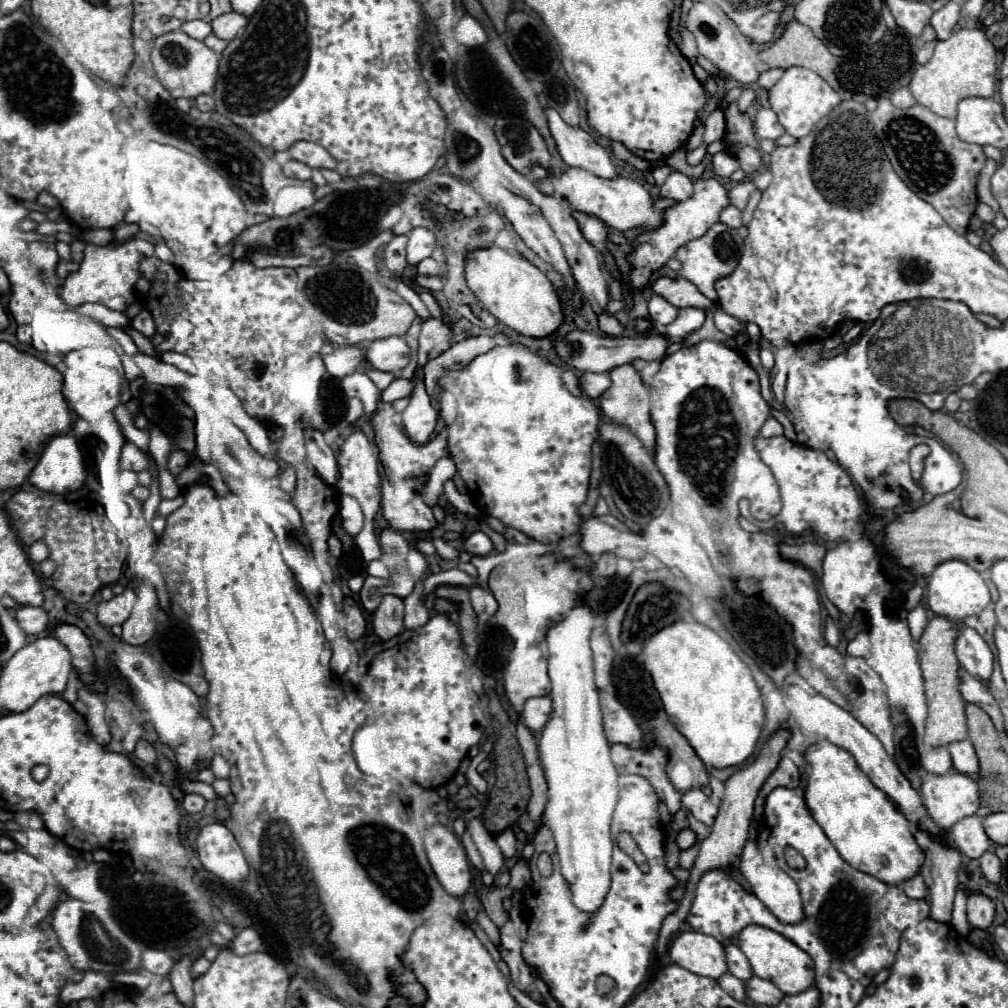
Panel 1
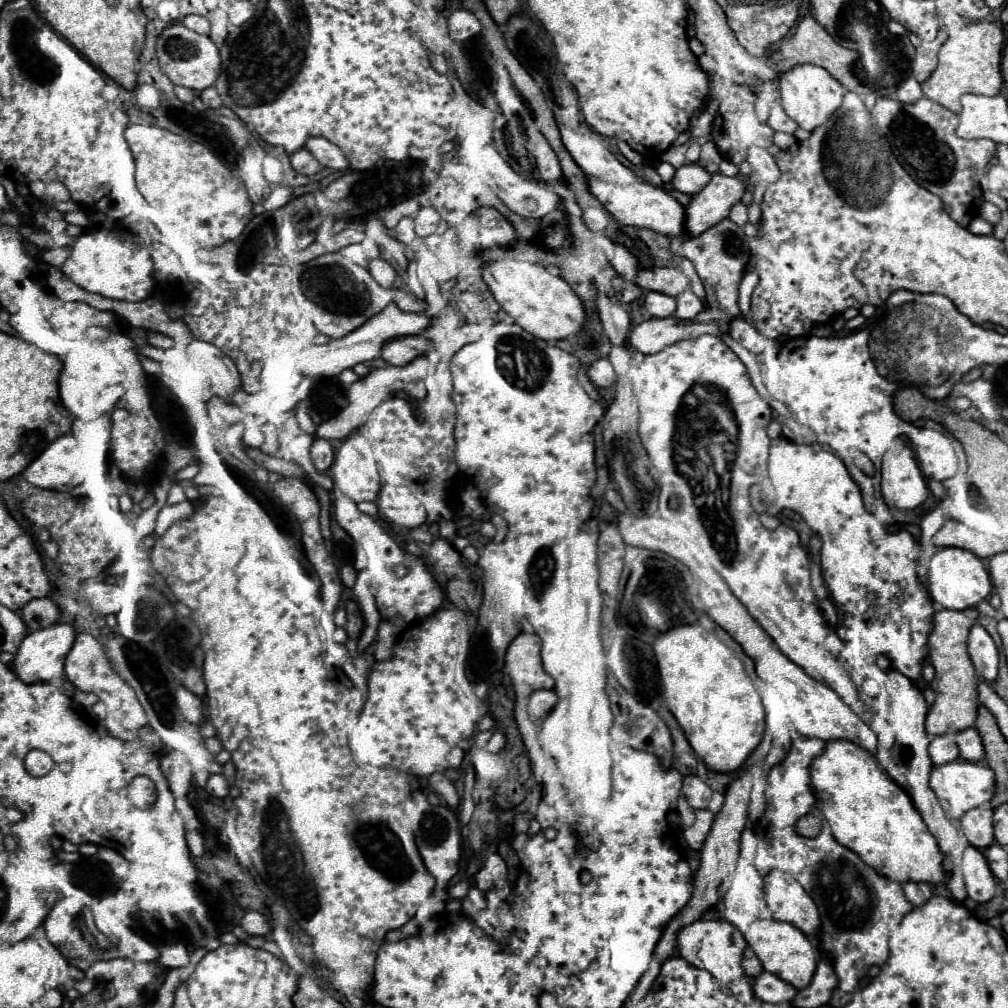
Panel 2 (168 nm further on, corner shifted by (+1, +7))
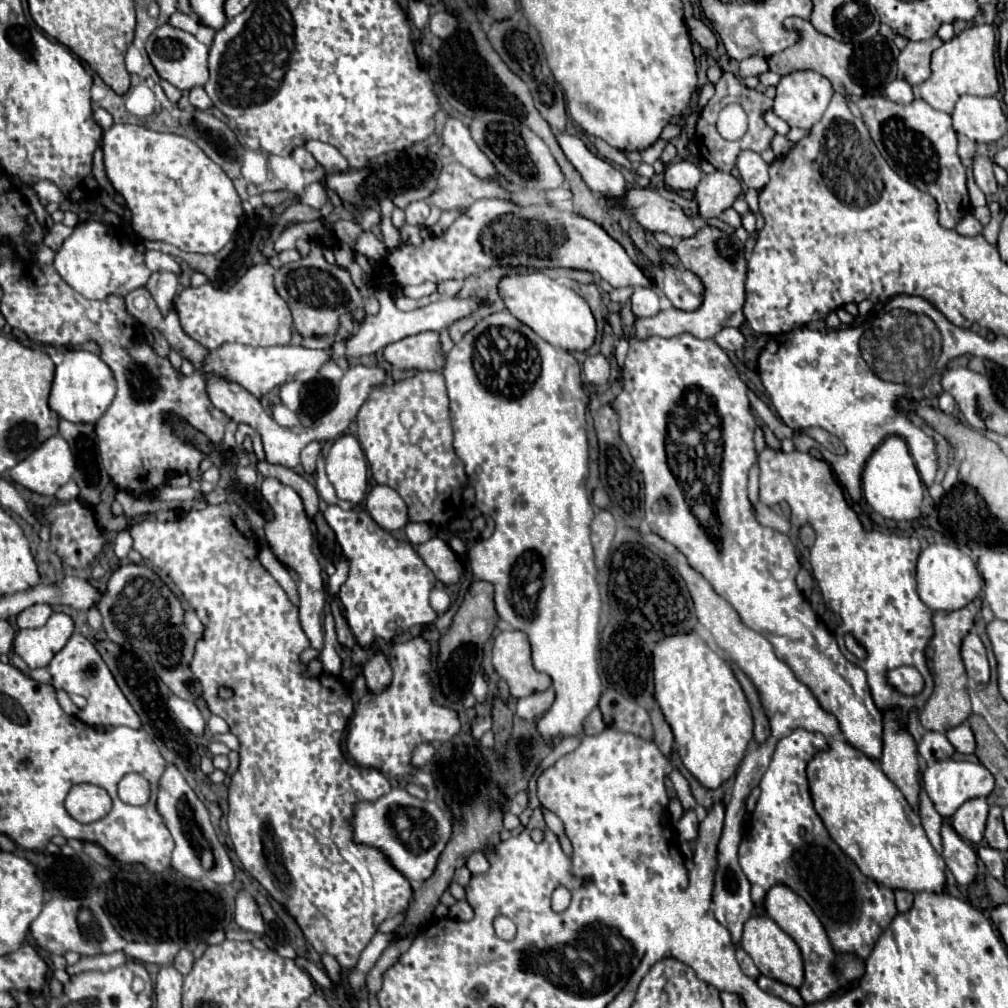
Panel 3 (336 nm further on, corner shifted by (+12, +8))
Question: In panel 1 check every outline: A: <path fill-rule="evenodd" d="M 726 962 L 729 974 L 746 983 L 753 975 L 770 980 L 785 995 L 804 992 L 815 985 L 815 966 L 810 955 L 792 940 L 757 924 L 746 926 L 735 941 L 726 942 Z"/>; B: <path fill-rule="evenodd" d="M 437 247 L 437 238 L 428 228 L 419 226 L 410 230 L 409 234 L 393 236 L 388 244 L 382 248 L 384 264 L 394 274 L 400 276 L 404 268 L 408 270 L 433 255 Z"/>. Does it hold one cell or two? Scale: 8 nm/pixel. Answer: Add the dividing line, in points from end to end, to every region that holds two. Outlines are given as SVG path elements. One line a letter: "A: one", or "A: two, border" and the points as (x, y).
A: two, border (735, 940), (736, 945), (747, 958), (753, 974)
B: two, border (407, 234), (405, 250), (408, 267)

